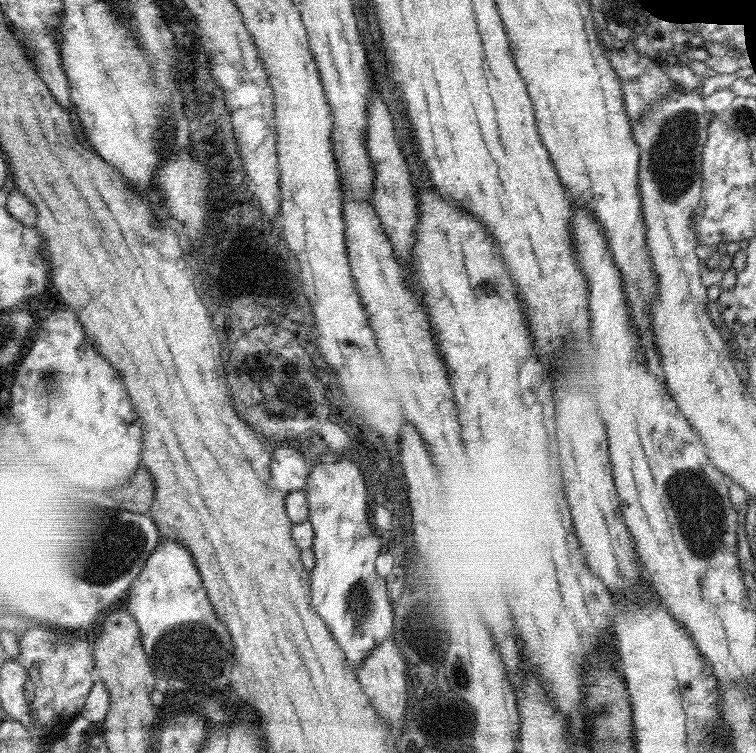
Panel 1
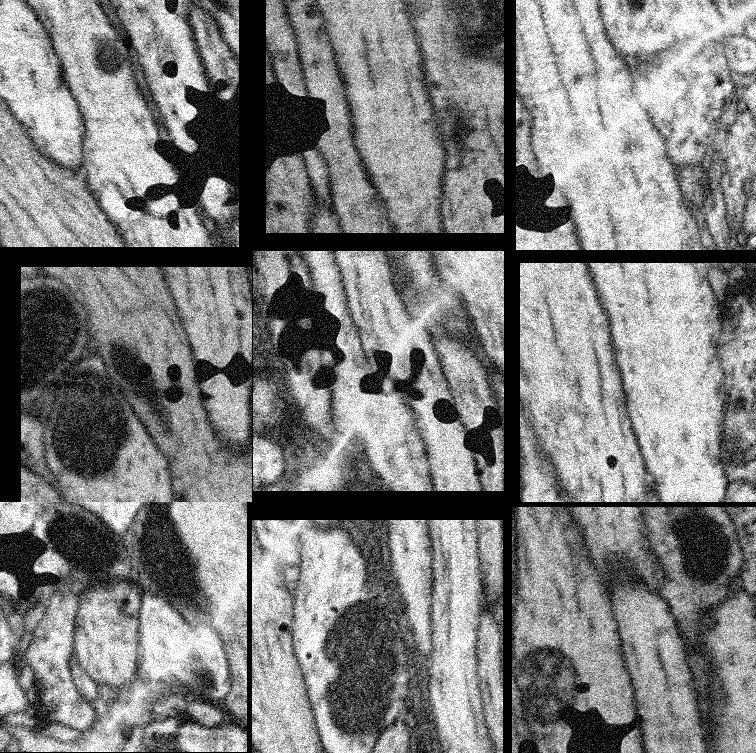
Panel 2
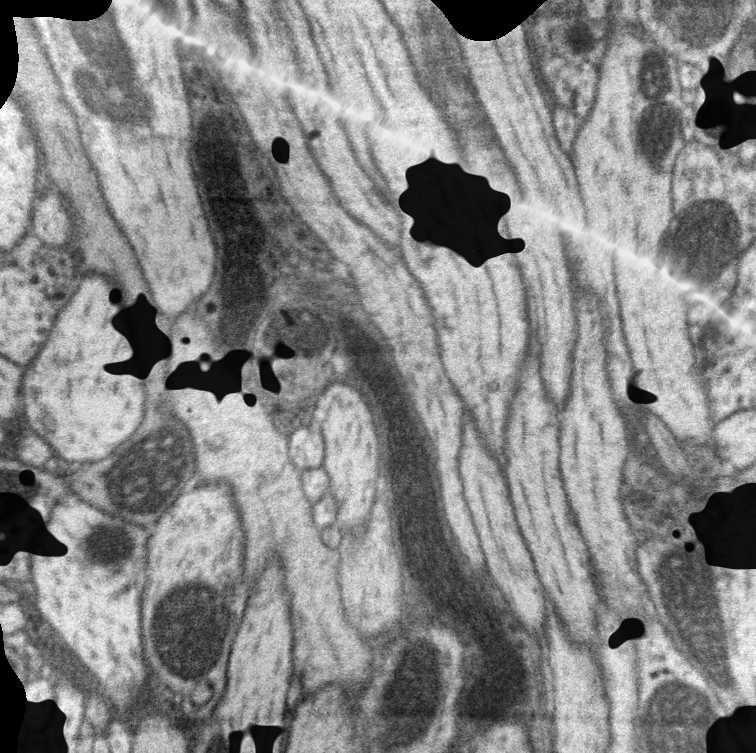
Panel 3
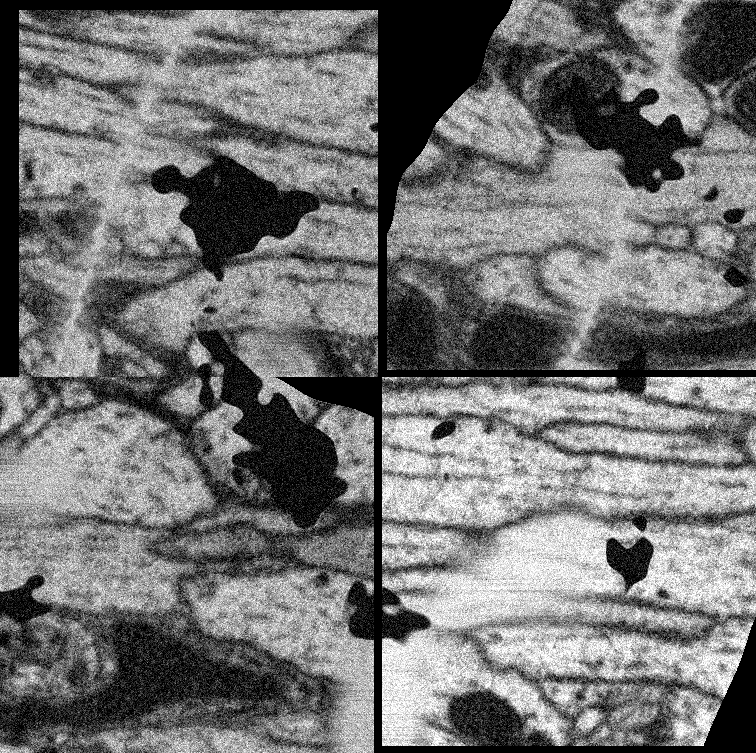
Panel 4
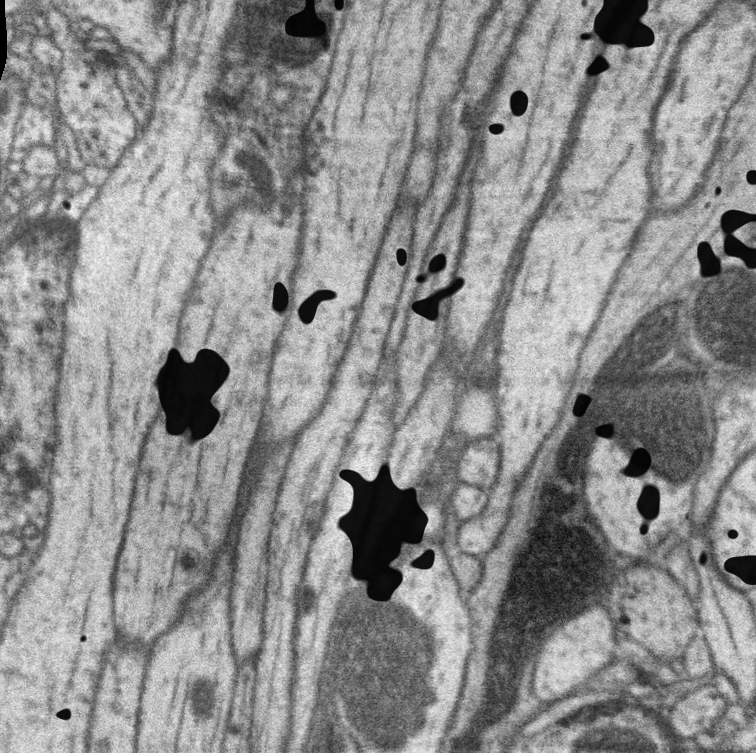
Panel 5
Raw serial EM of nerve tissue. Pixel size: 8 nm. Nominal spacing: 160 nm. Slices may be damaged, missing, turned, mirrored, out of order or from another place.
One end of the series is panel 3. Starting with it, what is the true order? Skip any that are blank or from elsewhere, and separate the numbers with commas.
3, 4, 1, 2, 5

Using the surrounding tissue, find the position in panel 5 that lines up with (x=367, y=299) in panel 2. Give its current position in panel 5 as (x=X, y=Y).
(x=372, y=321)

